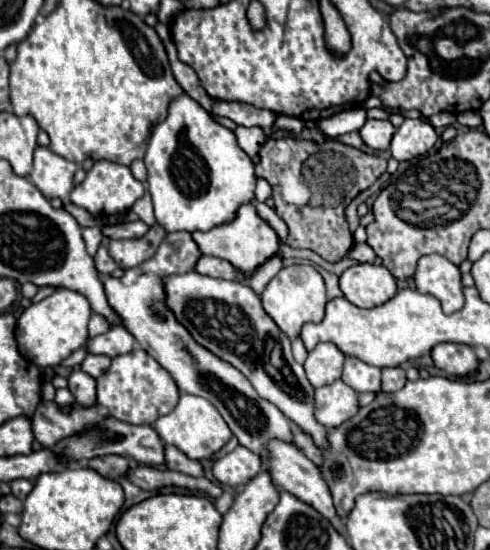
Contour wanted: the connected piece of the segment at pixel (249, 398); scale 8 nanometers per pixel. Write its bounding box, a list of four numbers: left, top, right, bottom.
[103,232,291,458]

